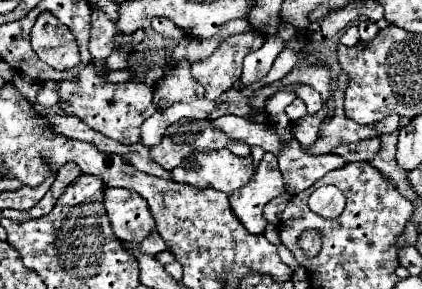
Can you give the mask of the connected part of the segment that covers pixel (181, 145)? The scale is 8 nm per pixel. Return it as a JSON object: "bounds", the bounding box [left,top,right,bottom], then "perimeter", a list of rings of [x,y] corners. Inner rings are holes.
{"bounds":[150,118,250,170],"perimeter":[[[184,118],[184,122],[176,122],[174,126],[170,126],[168,136],[158,146],[150,148],[150,152],[154,162],[158,162],[166,170],[172,170],[194,152],[208,152],[222,148],[228,148],[230,152],[242,158],[250,156],[248,144],[222,134],[222,130],[218,130],[210,120]]]}

